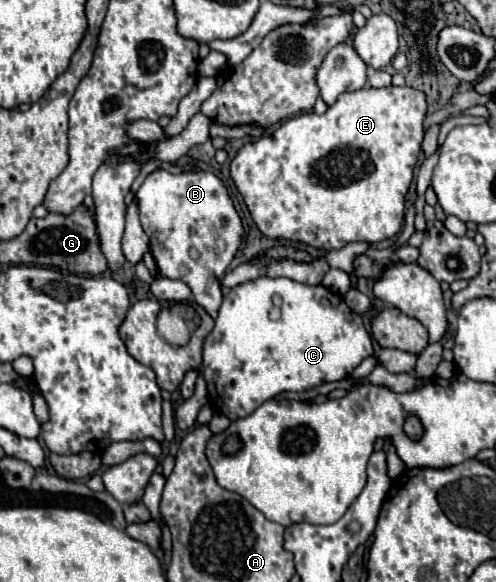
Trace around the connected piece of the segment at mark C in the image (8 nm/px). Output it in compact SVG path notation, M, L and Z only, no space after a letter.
M259 276L231 288L223 298L215 328L203 344L203 376L213 410L229 420L239 420L279 392L303 392L321 386L323 382L343 380L371 354L371 336L365 330L361 316L355 314L341 296L323 286L309 286L289 278Z

